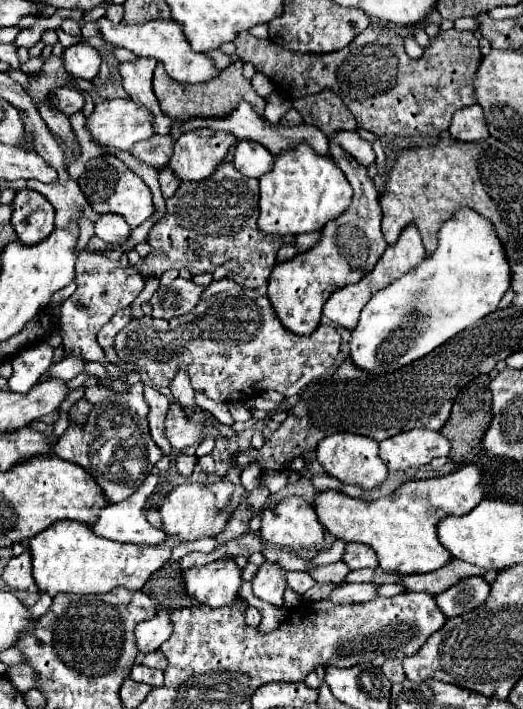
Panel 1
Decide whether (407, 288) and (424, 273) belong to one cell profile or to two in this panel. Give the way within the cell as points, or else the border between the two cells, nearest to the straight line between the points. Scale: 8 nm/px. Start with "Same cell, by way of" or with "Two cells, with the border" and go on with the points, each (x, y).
Same cell, by way of (415, 280)

